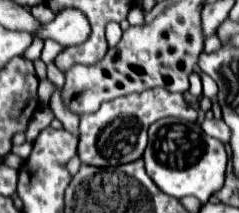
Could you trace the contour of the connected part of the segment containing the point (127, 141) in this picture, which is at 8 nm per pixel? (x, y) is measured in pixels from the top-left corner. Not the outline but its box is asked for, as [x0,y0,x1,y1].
[78,88,198,168]

